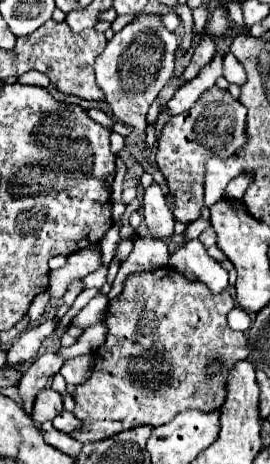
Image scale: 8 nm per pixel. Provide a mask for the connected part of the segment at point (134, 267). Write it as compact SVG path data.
M137 237L131 255L119 267L119 273L117 273L115 283L113 283L113 287L111 287L107 297L109 299L117 297L121 293L121 289L123 289L123 281L131 273L149 271L149 269L157 269L157 267L167 267L167 263L169 263L169 247L167 247L165 241Z

